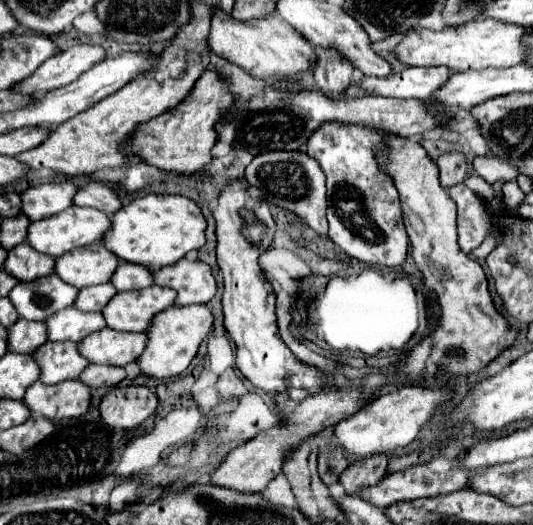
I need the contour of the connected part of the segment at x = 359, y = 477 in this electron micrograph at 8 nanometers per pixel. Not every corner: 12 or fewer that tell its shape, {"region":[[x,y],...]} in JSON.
{"region":[[380,453],[350,463],[340,475],[348,495],[376,485],[386,475],[388,457]]}

